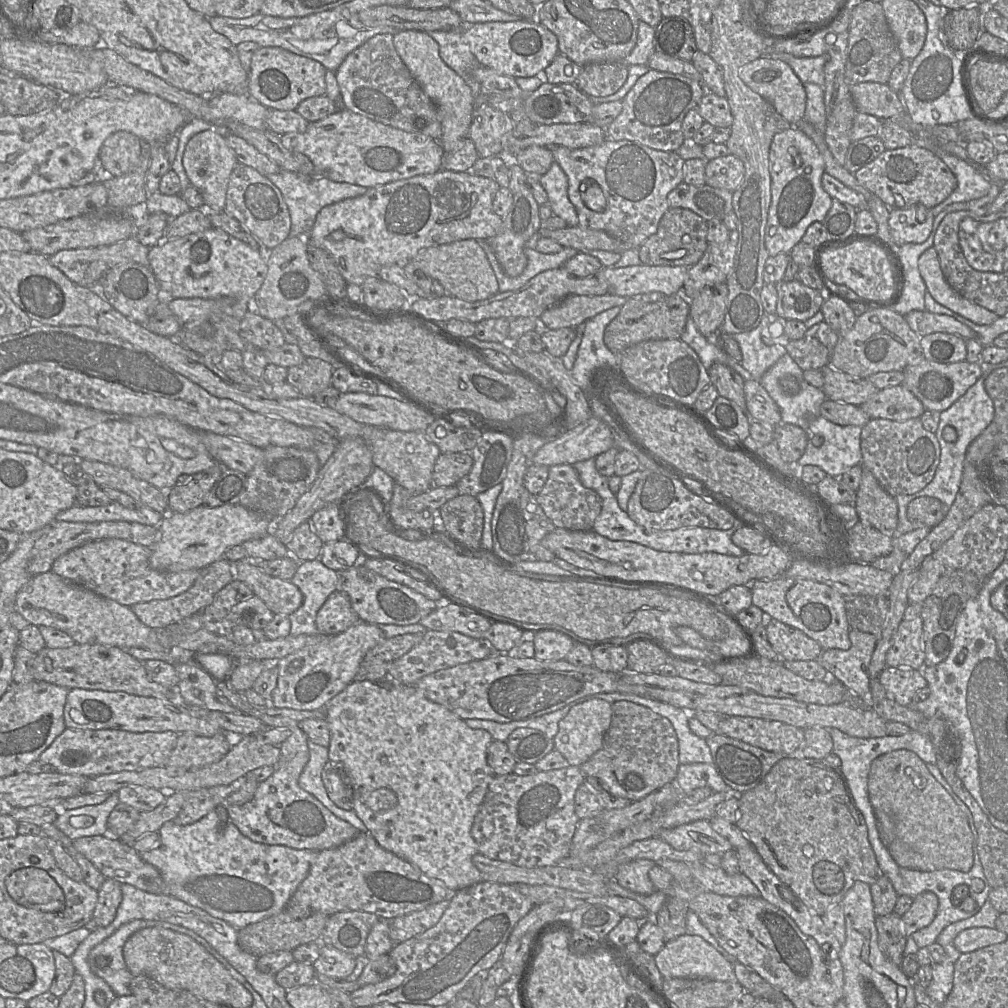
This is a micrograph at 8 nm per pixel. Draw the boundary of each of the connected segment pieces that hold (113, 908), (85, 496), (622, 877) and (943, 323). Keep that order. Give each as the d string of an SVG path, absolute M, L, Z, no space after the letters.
M106 878L97 893L97 903L91 921L93 928L105 927L115 918L122 900L121 883Z
M68 464L61 468L66 478L76 487L76 503L85 507L105 506L111 498L98 486L79 464Z
M637 859L619 866L616 880L620 886L632 892L651 895L656 889L649 878L649 871L656 862L648 859Z
M912 310L904 317L911 329L920 337L935 332L944 332L960 336L963 339L976 338L976 334L971 328L948 315L931 313L927 310Z

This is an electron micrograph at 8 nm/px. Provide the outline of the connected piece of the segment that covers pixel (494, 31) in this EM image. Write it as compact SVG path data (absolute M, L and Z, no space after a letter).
M521 19L466 25L462 39L469 45L479 65L513 78L535 76L544 71L559 53L556 35L536 20Z

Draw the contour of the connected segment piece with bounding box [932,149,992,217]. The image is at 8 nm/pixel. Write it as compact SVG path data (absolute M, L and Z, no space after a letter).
M935 149L939 156L957 178L956 189L941 203L932 208L936 217L952 203L966 202L981 198L990 191L992 180L970 161L962 160L942 149Z

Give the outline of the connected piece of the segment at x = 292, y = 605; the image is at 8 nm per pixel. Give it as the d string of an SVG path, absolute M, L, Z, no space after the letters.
M250 559L230 561L235 579L246 583L274 614L289 616L303 603L303 594L290 580L282 580L264 573L257 562Z

